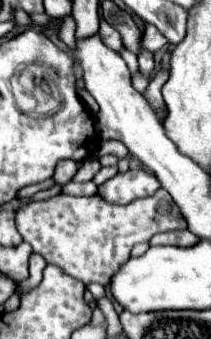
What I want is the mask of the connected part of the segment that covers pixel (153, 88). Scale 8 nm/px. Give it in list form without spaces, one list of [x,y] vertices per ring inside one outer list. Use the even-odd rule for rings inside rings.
[[[162,68],[159,73],[150,81],[145,93],[146,100],[157,113],[159,119],[163,119],[166,115],[167,108],[163,100],[161,89],[169,78],[169,70]]]

